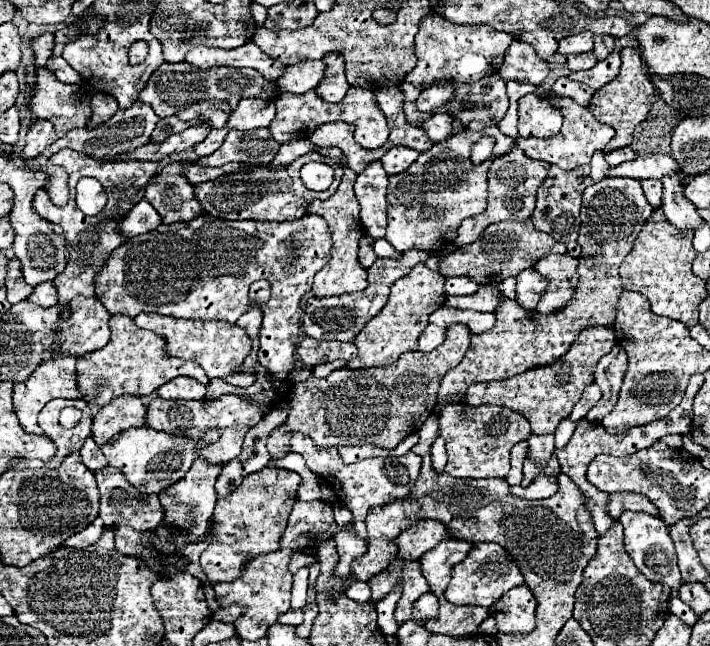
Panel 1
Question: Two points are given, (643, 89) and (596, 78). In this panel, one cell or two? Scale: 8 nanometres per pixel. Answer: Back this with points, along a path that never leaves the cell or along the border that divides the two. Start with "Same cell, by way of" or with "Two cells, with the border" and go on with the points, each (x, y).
Two cells, with the border (593, 91), (601, 89), (603, 85), (607, 85), (607, 83), (610, 83), (619, 75), (622, 65), (619, 50)

